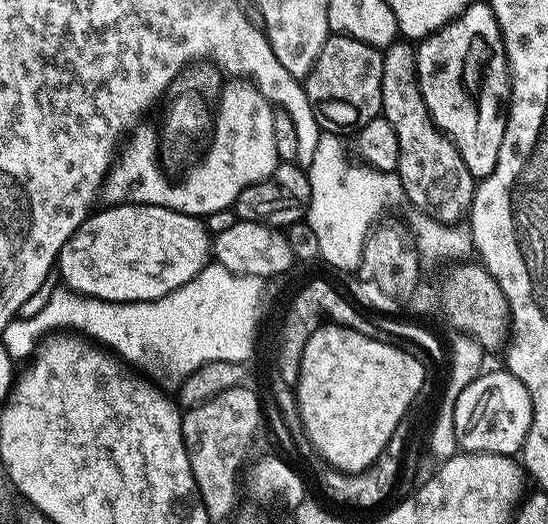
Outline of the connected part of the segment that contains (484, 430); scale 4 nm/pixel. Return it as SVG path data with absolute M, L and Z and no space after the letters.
M499 367L492 373L480 372L461 391L461 395L455 400L455 434L459 449L464 453L496 453L506 457L518 454L522 450L527 432L531 426L531 400L529 391L525 391L525 385L521 383L506 368Z

